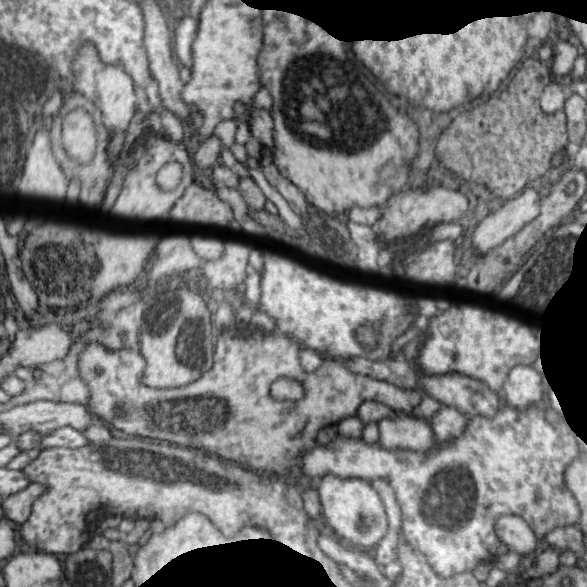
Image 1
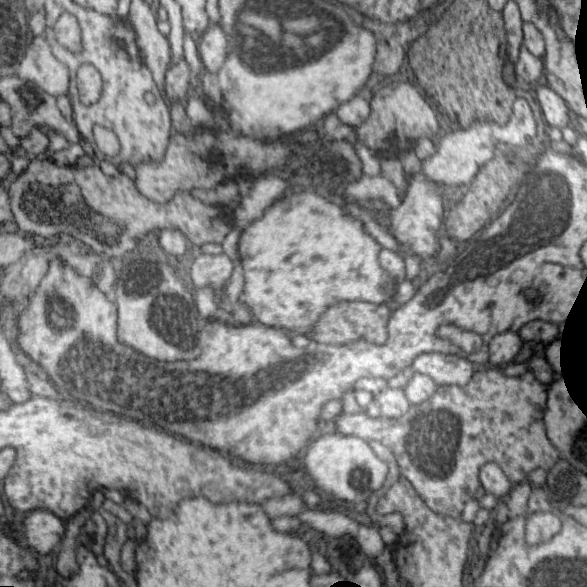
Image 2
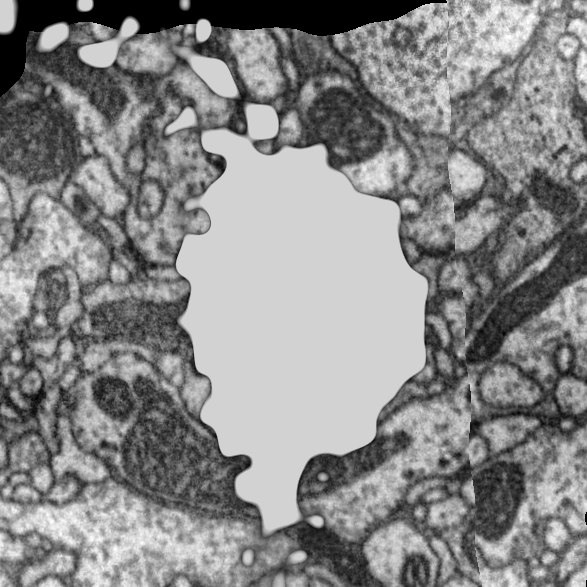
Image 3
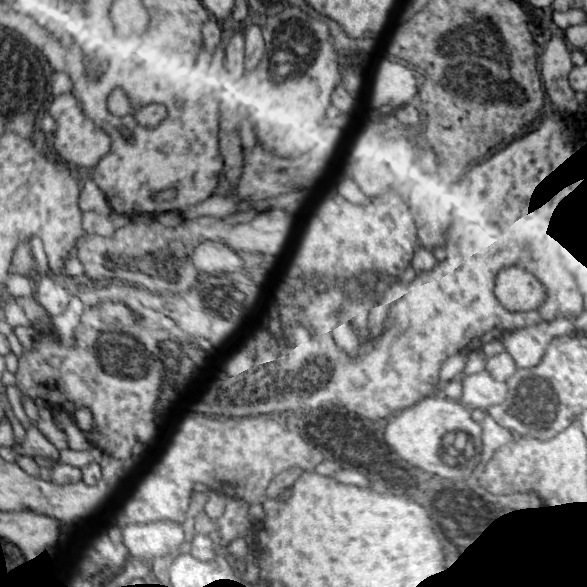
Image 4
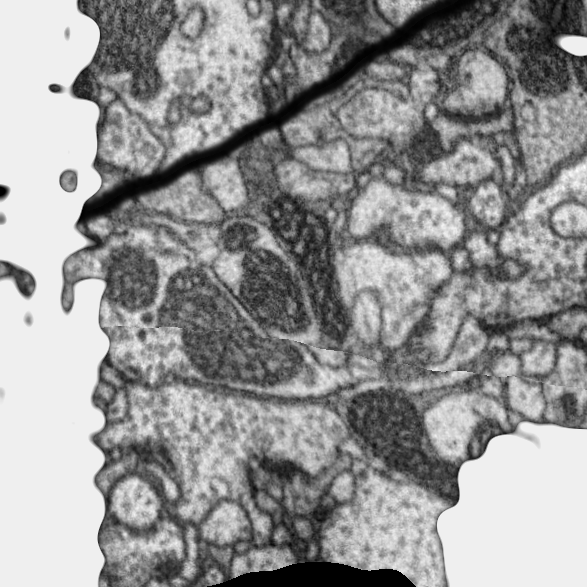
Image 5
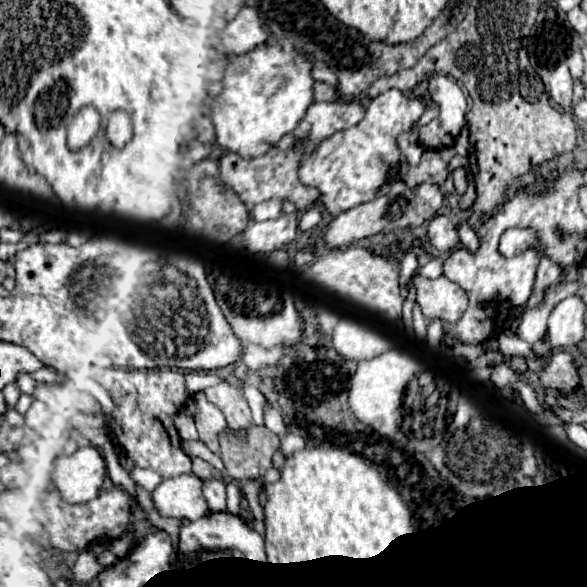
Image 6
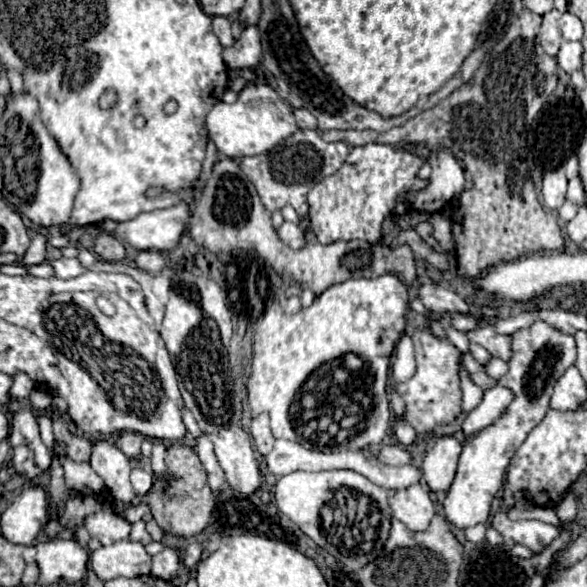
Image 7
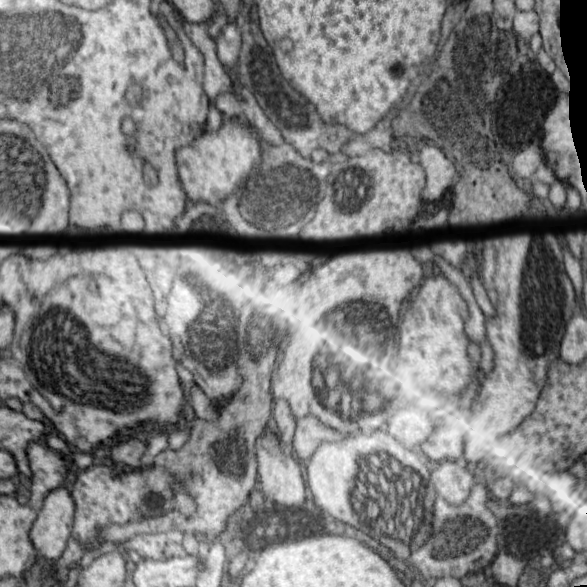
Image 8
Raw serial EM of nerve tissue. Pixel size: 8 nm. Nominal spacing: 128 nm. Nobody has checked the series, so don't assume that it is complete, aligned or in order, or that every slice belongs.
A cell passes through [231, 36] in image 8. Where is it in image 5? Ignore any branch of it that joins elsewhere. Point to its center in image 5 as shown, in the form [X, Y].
[318, 38]

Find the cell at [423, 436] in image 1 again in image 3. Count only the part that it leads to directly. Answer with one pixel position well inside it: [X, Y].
[451, 512]

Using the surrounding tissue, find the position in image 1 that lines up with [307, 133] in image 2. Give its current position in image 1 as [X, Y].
[326, 213]

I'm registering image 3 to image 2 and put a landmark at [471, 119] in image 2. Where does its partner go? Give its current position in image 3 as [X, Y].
[530, 171]

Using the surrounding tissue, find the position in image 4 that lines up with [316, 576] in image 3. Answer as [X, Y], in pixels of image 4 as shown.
[342, 471]

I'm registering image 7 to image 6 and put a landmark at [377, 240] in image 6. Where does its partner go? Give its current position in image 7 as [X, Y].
[359, 278]

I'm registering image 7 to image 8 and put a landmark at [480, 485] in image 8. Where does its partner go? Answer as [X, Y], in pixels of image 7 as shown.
[447, 519]

